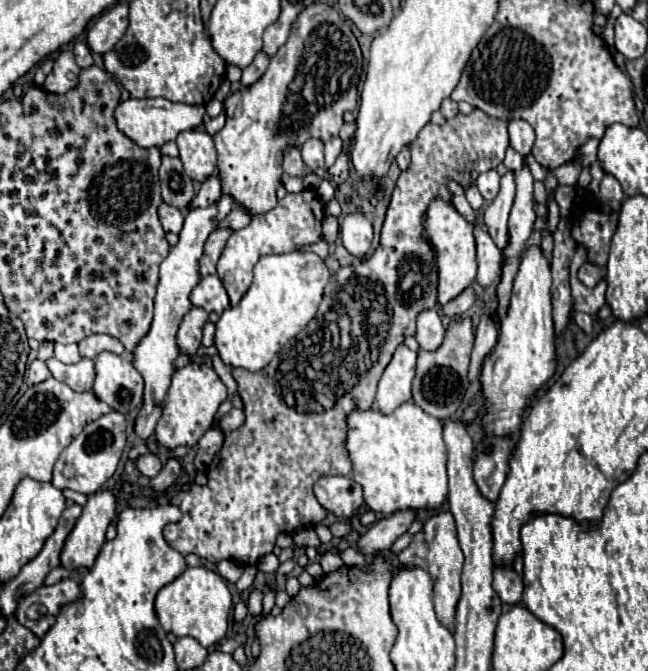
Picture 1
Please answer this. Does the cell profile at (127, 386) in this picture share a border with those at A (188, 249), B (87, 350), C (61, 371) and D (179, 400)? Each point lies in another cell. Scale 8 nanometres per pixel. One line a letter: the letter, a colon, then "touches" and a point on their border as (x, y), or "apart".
A: touches (141, 377)
B: touches (110, 352)
C: touches (95, 374)
D: apart

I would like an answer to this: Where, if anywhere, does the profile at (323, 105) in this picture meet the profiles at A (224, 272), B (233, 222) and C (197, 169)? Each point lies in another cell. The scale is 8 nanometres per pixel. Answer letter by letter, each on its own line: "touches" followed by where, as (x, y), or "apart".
A: touches (267, 212)
B: touches (244, 210)
C: touches (215, 151)

